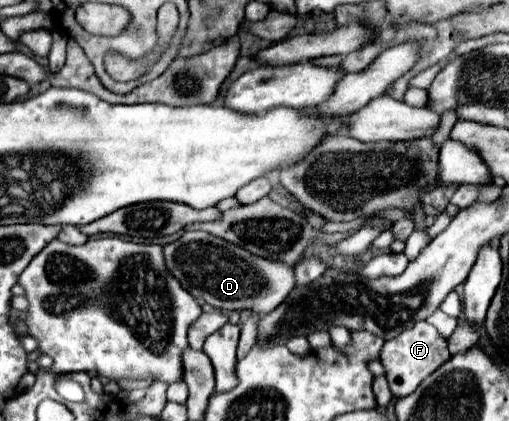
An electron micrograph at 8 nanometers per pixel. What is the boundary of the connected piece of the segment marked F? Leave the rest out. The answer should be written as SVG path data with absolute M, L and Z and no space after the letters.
M417 322L413 328L403 330L403 334L385 342L381 352L381 364L387 370L387 380L395 398L403 398L415 392L415 388L449 358L451 356L447 350L447 340L429 322Z

